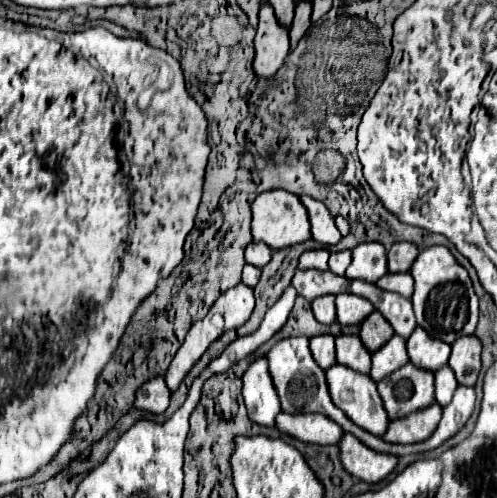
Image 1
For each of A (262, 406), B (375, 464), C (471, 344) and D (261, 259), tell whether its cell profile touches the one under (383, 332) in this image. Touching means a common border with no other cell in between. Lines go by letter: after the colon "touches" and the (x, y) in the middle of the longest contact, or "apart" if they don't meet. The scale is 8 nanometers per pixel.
A: apart
B: apart
C: apart
D: apart

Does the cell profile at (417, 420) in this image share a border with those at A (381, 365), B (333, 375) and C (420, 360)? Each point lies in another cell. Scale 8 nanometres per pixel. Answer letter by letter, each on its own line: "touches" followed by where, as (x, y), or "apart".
A: apart
B: touches (387, 428)
C: apart

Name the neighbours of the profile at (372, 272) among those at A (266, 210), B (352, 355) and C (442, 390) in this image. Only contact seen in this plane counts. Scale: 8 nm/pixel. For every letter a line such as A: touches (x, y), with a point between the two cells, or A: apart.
A: apart
B: apart
C: apart

